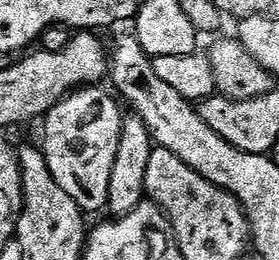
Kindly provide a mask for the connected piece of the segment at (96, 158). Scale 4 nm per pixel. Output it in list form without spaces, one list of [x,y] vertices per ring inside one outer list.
[[[94,84],[61,99],[55,108],[51,108],[43,119],[45,125],[45,159],[47,168],[51,168],[51,176],[55,176],[55,184],[75,200],[82,211],[102,210],[108,207],[107,188],[111,188],[111,168],[115,165],[115,152],[119,152],[119,136],[121,135],[121,119],[123,111],[117,107],[118,99],[108,89],[100,90],[100,85]]]

